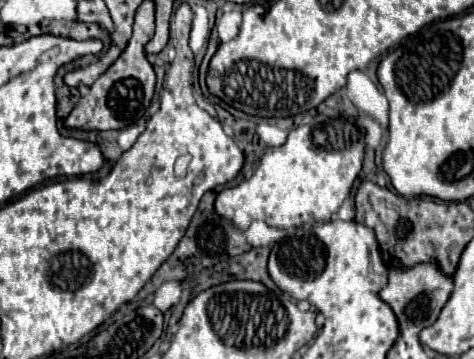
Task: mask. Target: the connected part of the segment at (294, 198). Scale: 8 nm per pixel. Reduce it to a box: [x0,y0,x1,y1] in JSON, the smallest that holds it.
[214,114,364,230]

